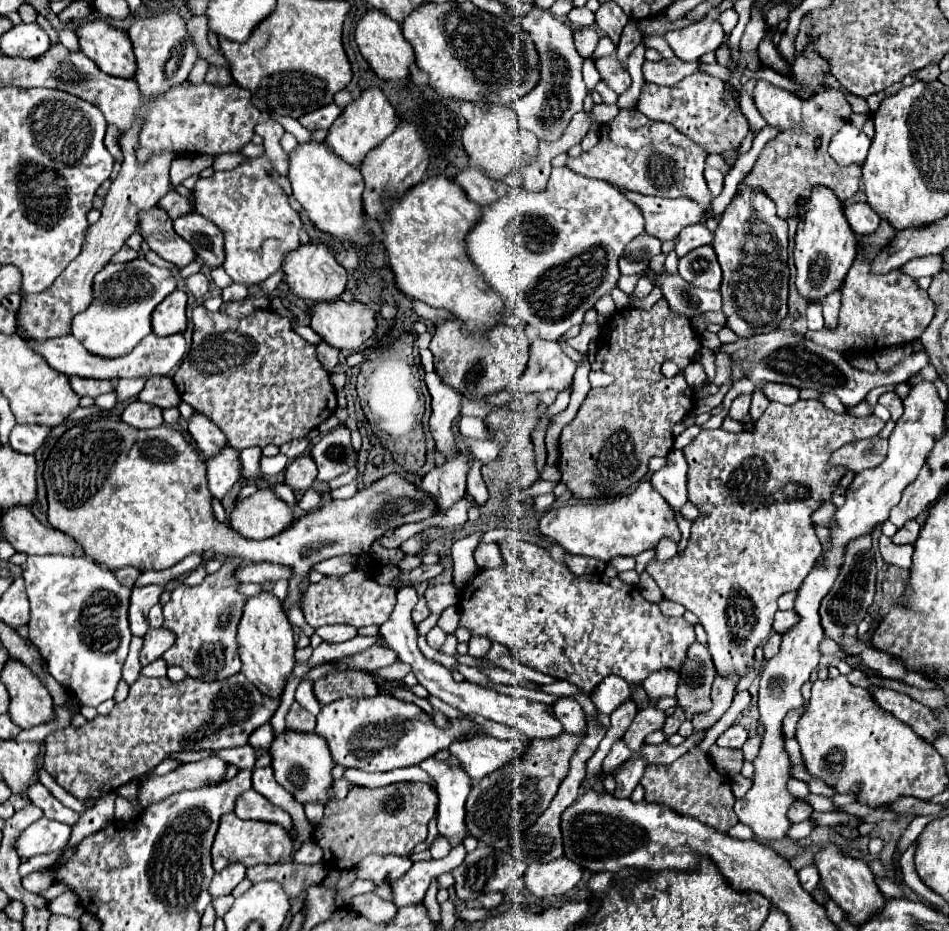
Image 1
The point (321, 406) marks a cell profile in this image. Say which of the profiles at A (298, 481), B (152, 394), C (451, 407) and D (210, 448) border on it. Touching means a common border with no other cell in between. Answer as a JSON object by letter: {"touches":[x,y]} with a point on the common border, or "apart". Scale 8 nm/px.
{"A":"apart","B":{"touches":[176,388]},"C":"apart","D":{"touches":[214,423]}}

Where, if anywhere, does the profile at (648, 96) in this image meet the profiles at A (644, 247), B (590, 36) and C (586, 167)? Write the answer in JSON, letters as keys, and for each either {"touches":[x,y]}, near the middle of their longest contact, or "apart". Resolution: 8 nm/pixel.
{"A":"apart","B":"apart","C":{"touches":[675,127]}}

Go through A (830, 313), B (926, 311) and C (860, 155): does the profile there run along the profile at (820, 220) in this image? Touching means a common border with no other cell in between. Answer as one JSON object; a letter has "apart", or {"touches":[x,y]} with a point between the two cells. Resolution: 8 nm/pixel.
{"A":{"touches":[831,292]},"B":{"touches":[849,270]},"C":"apart"}

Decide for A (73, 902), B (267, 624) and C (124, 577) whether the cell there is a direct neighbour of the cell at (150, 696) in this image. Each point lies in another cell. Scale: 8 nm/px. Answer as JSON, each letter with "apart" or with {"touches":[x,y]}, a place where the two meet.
{"A":"apart","B":{"touches":[257,687]},"C":"apart"}

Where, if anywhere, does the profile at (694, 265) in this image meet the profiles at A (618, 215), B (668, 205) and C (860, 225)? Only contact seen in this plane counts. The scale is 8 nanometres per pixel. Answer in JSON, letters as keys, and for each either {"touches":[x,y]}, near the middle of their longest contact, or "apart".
{"A":"apart","B":"apart","C":"apart"}

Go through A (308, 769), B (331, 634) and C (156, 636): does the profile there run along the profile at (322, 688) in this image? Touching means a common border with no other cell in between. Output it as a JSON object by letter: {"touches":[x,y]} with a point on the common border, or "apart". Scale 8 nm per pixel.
{"A":"apart","B":"apart","C":"apart"}

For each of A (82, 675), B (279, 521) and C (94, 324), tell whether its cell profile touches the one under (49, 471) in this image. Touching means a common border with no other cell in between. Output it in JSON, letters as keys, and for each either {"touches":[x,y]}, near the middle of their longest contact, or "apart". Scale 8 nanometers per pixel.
{"A":{"touches":[96,562]},"B":{"touches":[260,539]},"C":"apart"}

